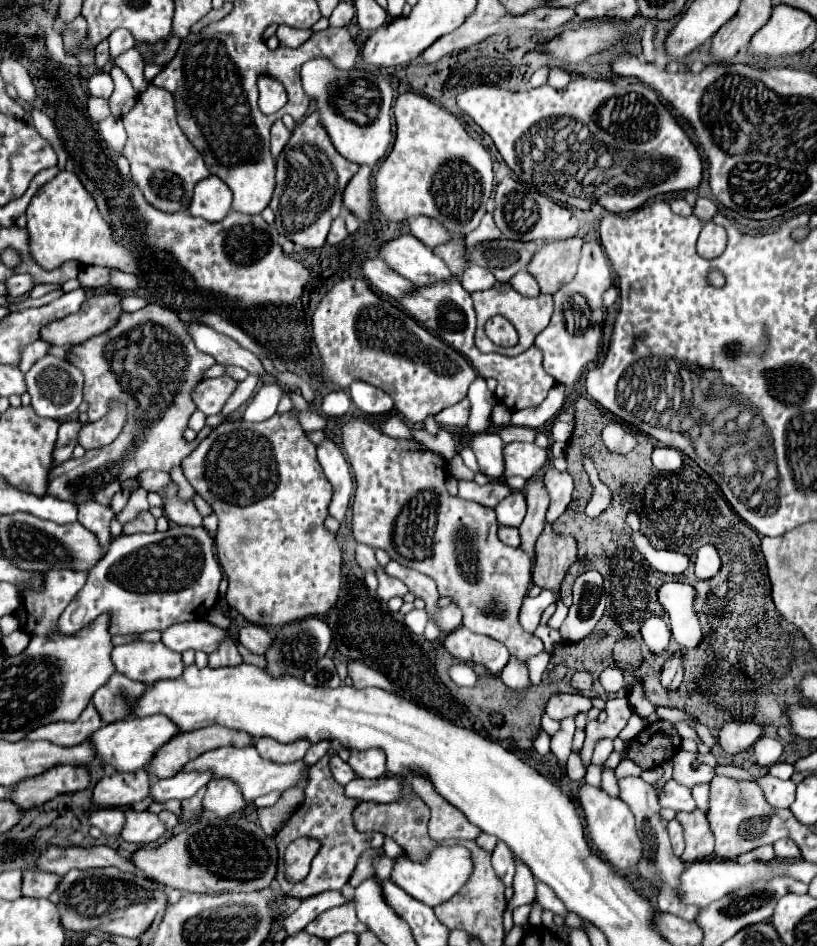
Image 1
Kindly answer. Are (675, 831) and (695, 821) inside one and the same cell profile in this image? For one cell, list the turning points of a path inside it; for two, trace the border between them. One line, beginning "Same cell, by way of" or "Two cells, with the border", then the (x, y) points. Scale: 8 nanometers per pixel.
Two cells, with the border (676, 819), (678, 820), (678, 823), (681, 823), (681, 826), (684, 830), (685, 849), (683, 855), (680, 857)

